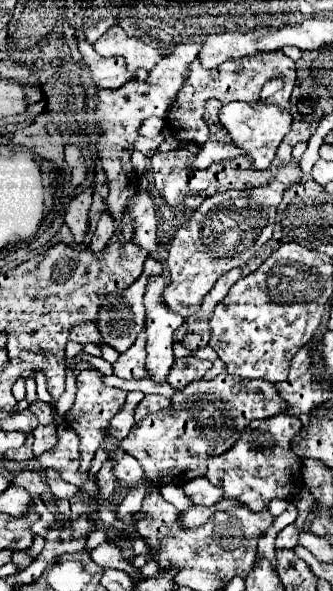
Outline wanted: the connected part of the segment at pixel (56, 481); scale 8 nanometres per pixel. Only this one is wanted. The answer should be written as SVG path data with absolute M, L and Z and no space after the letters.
M51 468L45 470L45 482L47 482L47 486L49 486L49 490L51 490L51 494L53 494L55 498L71 498L73 494L79 492L77 486L65 482L65 480L61 478L61 474L59 474L57 470L51 470Z

